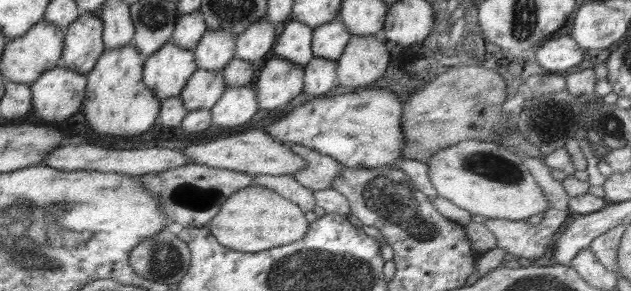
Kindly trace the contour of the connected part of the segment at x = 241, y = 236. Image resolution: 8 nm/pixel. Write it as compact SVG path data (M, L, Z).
M253 184L232 194L207 227L221 246L254 253L291 244L303 238L310 225L305 213L294 202L275 191Z

